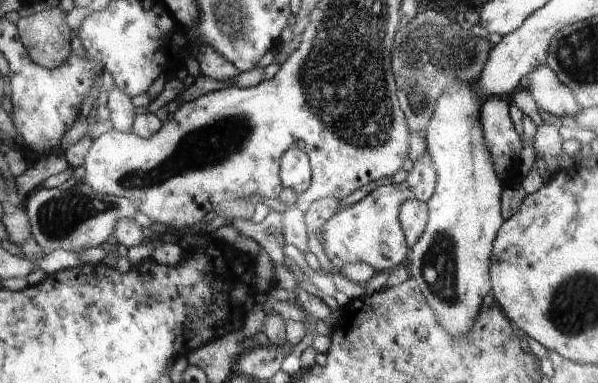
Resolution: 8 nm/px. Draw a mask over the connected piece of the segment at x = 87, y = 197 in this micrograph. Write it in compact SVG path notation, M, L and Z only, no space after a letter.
M86 182L65 190L38 187L28 196L23 207L31 222L32 236L47 255L59 249L81 254L97 246L107 247L107 238L113 234L115 222L123 218L133 219L137 211L127 198L97 192Z

